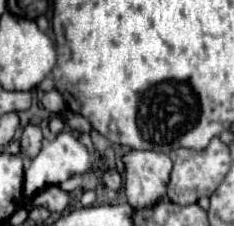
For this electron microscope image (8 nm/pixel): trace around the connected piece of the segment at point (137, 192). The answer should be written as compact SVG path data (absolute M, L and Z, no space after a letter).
M131 151L123 161L127 165L127 201L135 209L157 205L157 201L167 193L169 173L173 167L169 155L157 151Z

